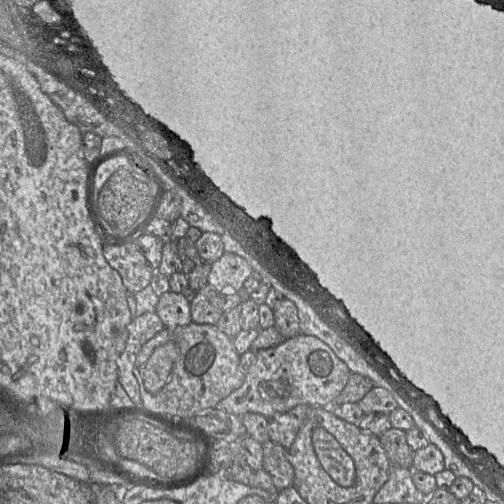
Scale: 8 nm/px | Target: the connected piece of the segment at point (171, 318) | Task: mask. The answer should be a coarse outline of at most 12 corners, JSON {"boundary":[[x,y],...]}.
{"boundary":[[171,290],[159,296],[156,314],[174,331],[192,322],[191,302]]}

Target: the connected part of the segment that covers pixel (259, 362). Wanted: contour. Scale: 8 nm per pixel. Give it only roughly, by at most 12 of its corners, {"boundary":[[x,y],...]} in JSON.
{"boundary":[[300,333],[256,352],[216,408],[270,419],[332,407],[351,371]]}

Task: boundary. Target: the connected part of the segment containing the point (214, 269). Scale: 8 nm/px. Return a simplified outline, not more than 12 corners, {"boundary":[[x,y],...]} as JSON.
{"boundary":[[234,253],[212,263],[208,284],[239,292],[253,269]]}

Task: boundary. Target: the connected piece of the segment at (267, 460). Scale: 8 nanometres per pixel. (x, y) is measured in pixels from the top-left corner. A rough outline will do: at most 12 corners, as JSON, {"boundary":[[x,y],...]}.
{"boundary":[[262,444],[263,469],[278,491],[293,485],[288,450]]}

